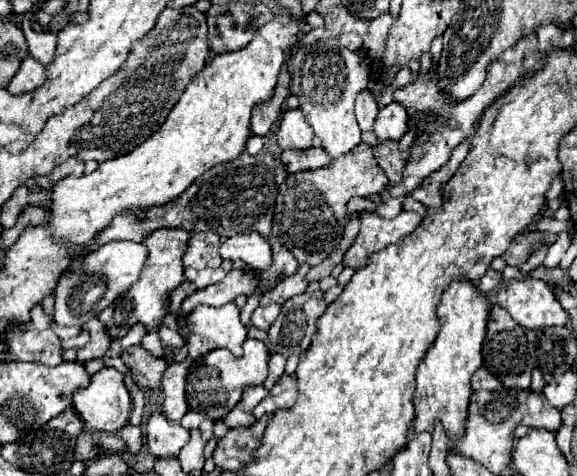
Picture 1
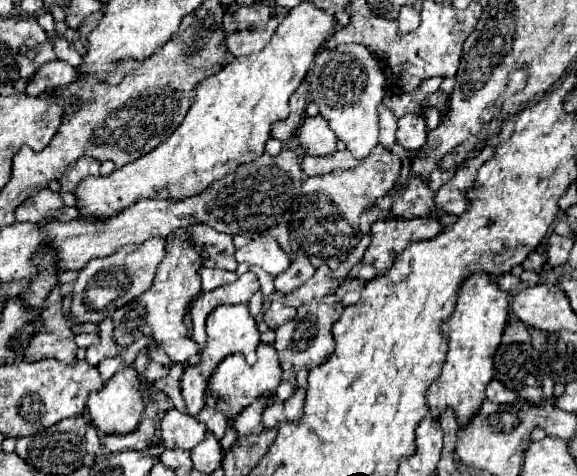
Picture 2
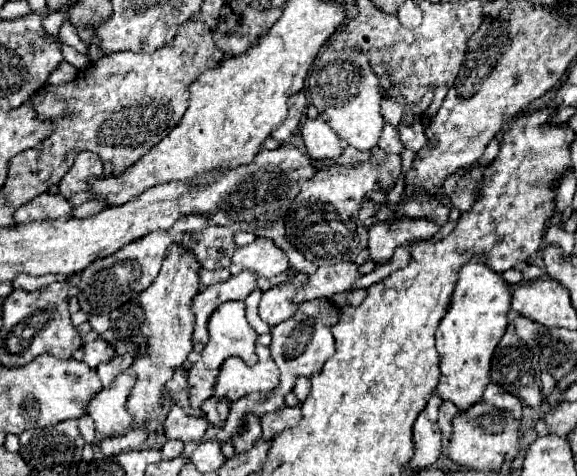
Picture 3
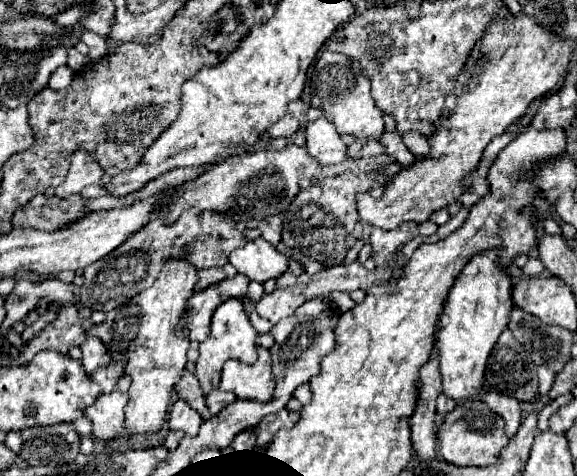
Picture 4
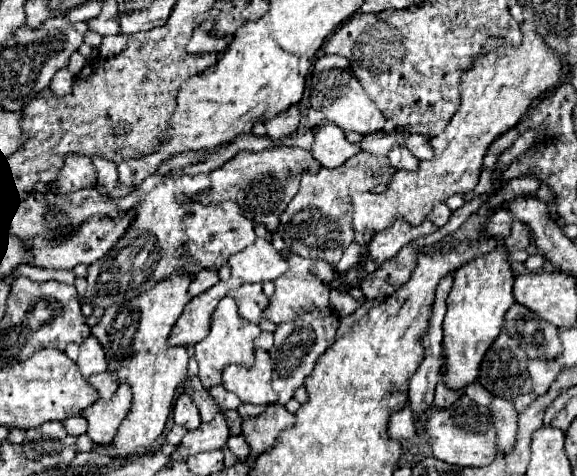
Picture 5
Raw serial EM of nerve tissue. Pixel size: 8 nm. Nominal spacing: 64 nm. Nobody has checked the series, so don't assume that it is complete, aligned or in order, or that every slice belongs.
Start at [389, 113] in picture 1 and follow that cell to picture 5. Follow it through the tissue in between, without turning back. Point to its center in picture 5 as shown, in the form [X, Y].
[420, 147]

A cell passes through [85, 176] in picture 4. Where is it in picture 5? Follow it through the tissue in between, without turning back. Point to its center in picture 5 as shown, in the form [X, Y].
[78, 173]

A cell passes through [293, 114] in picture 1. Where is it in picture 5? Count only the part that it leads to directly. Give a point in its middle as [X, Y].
[331, 149]

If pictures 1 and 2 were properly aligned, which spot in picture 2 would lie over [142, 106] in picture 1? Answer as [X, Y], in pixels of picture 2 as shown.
[162, 108]

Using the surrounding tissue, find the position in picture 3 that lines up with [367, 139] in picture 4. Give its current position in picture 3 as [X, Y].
[367, 139]

